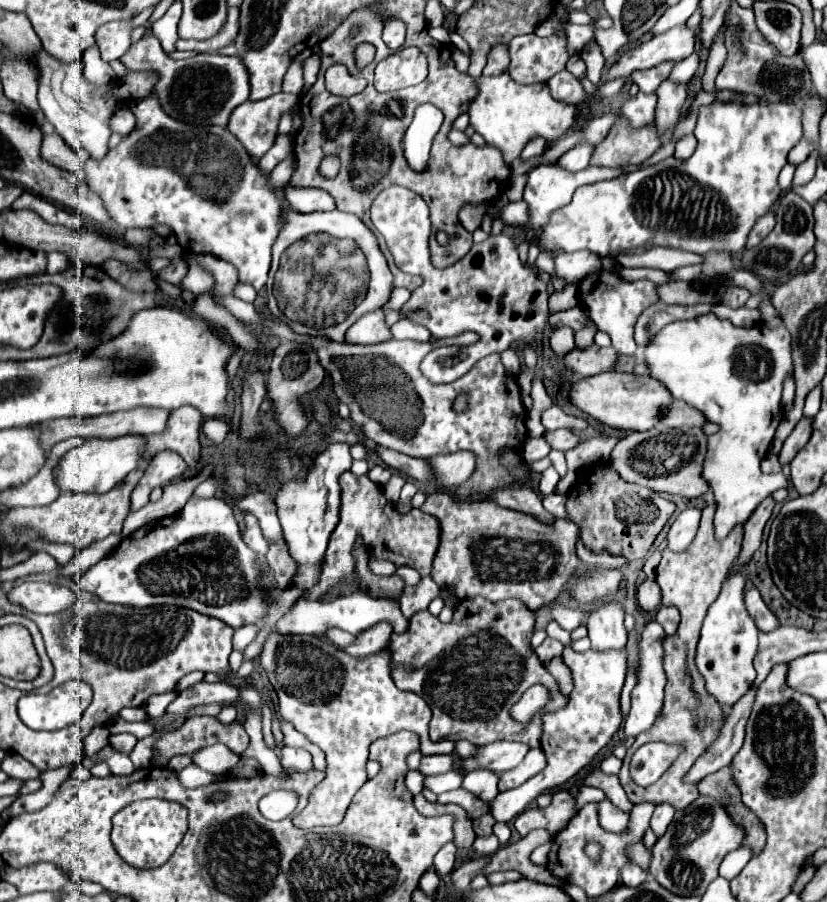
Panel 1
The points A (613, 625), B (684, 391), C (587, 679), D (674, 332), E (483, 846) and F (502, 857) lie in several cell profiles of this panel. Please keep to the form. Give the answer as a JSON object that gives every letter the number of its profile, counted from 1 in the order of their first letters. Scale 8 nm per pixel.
{"A":1,"B":2,"C":3,"D":2,"E":4,"F":5}

